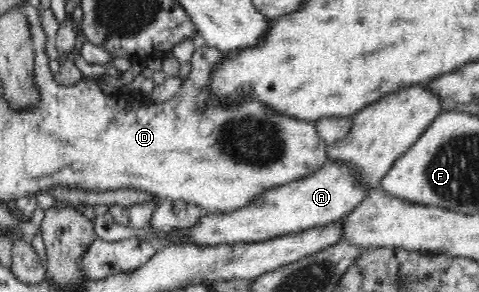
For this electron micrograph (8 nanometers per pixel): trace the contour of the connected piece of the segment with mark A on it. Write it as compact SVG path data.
M326 162L319 170L299 180L262 189L248 205L233 209L228 213L207 213L191 226L189 230L167 234L165 238L177 244L193 244L193 247L216 247L235 243L257 243L276 239L283 234L309 230L328 225L347 217L368 195L371 188L358 186L350 167L339 162Z

